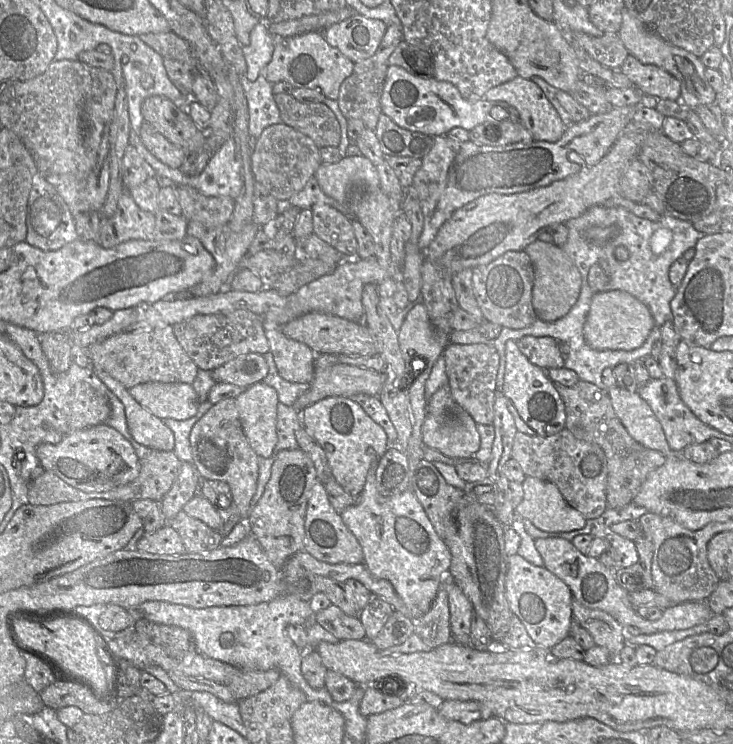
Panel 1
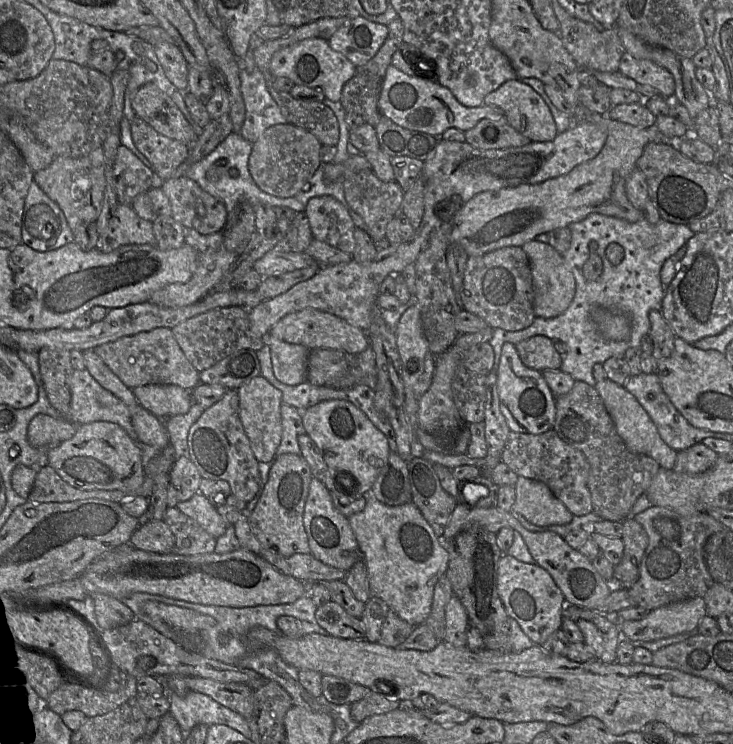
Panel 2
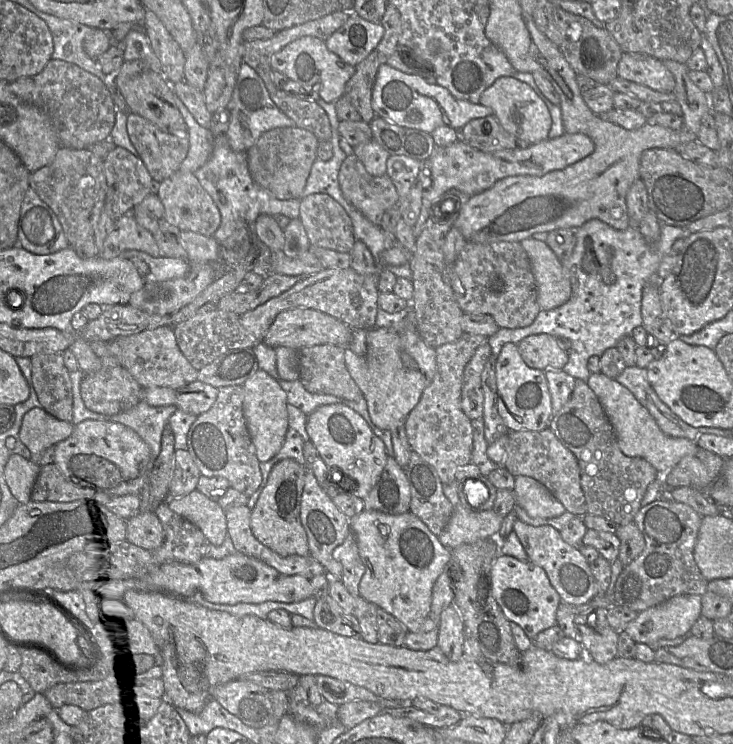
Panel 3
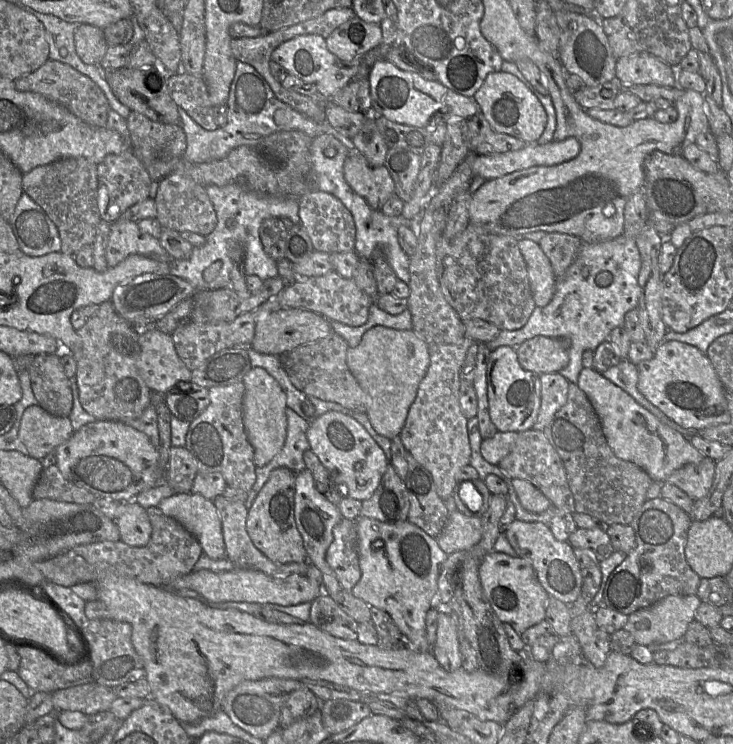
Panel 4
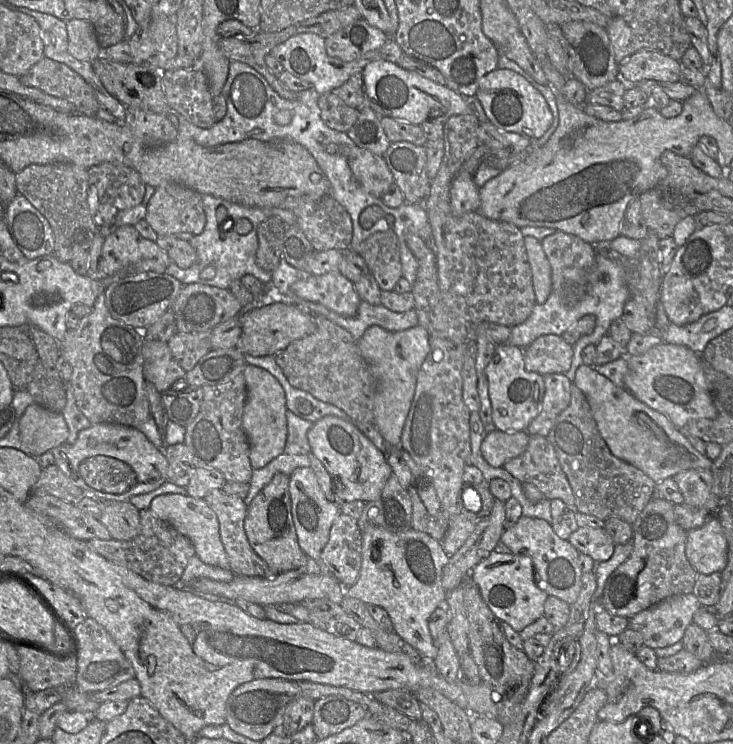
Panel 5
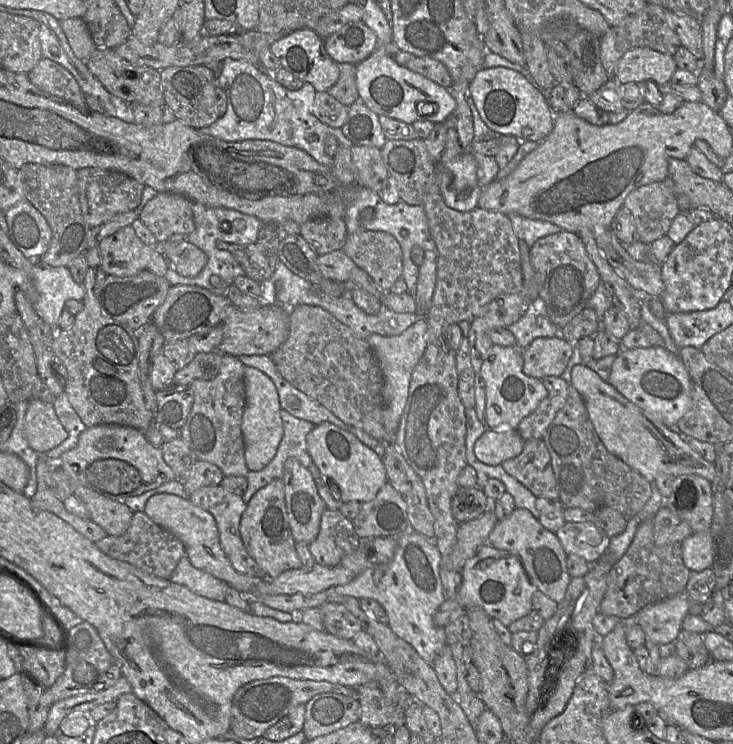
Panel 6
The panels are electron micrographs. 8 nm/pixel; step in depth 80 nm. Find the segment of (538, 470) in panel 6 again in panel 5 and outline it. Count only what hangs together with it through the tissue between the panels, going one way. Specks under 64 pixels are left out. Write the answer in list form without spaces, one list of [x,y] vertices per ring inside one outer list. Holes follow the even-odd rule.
[[[529,436],[525,451],[503,468],[522,483],[533,484],[546,499],[560,499],[575,509],[575,499],[555,450],[546,437]]]

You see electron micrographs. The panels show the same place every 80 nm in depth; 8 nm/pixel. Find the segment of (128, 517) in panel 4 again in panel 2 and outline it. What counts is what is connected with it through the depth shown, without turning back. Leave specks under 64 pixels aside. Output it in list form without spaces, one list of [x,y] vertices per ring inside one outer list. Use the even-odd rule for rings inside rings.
[[[163,520],[149,521],[140,524],[133,532],[130,544],[144,551],[166,554],[172,552],[175,537]]]

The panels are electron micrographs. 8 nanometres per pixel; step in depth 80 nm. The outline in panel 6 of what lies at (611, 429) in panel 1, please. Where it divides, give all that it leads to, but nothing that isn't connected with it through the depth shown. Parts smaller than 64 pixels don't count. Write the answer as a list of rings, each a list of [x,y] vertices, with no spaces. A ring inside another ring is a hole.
[[[571,384],[565,405],[556,414],[542,440],[551,456],[559,500],[564,507],[594,512],[606,506],[617,510],[628,521],[648,501],[650,482],[606,449],[589,418],[583,397]]]

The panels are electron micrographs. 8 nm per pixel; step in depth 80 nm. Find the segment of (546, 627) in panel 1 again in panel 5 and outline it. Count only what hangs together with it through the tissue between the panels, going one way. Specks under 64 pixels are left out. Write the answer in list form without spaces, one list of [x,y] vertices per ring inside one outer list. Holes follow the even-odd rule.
[[[494,549],[471,570],[470,576],[494,615],[516,631],[520,632],[543,616],[544,602],[548,594],[537,586],[529,557],[498,552]]]

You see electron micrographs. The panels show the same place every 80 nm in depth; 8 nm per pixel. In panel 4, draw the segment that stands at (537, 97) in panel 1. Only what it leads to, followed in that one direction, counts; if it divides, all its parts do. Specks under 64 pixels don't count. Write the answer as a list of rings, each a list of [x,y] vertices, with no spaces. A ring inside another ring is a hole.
[[[504,72],[490,73],[474,95],[481,114],[498,133],[505,133],[524,142],[536,143],[547,125],[547,113],[537,96],[516,76]]]

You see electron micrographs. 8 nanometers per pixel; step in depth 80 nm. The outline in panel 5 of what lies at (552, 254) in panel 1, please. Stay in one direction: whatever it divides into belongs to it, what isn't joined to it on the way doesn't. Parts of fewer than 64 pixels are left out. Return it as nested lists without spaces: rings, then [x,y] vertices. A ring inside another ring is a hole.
[[[524,236],[523,241],[531,271],[535,302],[542,304],[552,292],[551,268],[539,240]]]

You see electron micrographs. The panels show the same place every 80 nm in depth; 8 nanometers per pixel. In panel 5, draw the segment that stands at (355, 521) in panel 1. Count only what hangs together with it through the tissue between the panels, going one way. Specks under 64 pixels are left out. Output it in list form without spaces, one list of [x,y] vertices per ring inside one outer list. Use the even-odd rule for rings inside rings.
[[[368,526],[361,534],[359,578],[353,586],[344,588],[344,596],[384,608],[392,620],[394,631],[414,647],[423,659],[434,660],[437,646],[428,622],[432,612],[446,602],[441,579],[442,570],[449,559],[441,541],[413,528],[390,532],[380,526]]]

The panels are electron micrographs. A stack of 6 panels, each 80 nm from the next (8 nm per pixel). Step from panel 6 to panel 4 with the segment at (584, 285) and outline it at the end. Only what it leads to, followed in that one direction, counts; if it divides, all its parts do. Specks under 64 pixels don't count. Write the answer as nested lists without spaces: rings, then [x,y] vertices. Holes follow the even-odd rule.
[[[549,232],[538,244],[548,257],[557,280],[565,275],[568,267],[575,260],[583,241],[574,235]]]

